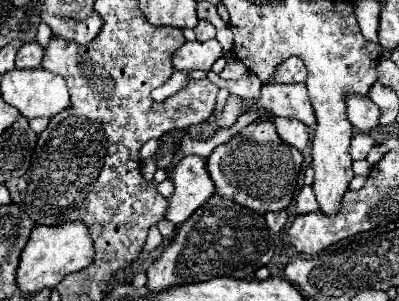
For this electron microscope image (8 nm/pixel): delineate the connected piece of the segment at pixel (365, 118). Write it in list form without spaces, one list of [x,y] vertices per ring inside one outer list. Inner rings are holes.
[[[348,92],[346,96],[348,120],[358,130],[372,130],[378,126],[378,108],[368,96],[356,96],[356,92]]]

